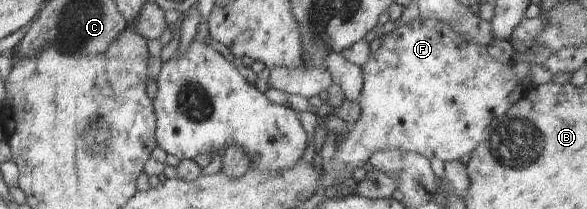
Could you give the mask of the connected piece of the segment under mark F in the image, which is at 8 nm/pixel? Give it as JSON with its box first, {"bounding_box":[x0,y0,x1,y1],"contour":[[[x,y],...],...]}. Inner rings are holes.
{"bounding_box":[316,16,520,193],"contour":[[[421,16],[407,24],[401,23],[392,32],[383,35],[379,48],[370,52],[361,70],[364,81],[358,98],[360,117],[347,131],[341,146],[336,147],[331,163],[323,166],[324,175],[316,193],[351,176],[354,168],[363,166],[378,150],[403,149],[429,160],[461,161],[478,144],[488,142],[488,132],[498,126],[499,120],[512,105],[507,96],[520,86],[513,67],[493,58],[487,47],[465,38],[448,22]]]}

